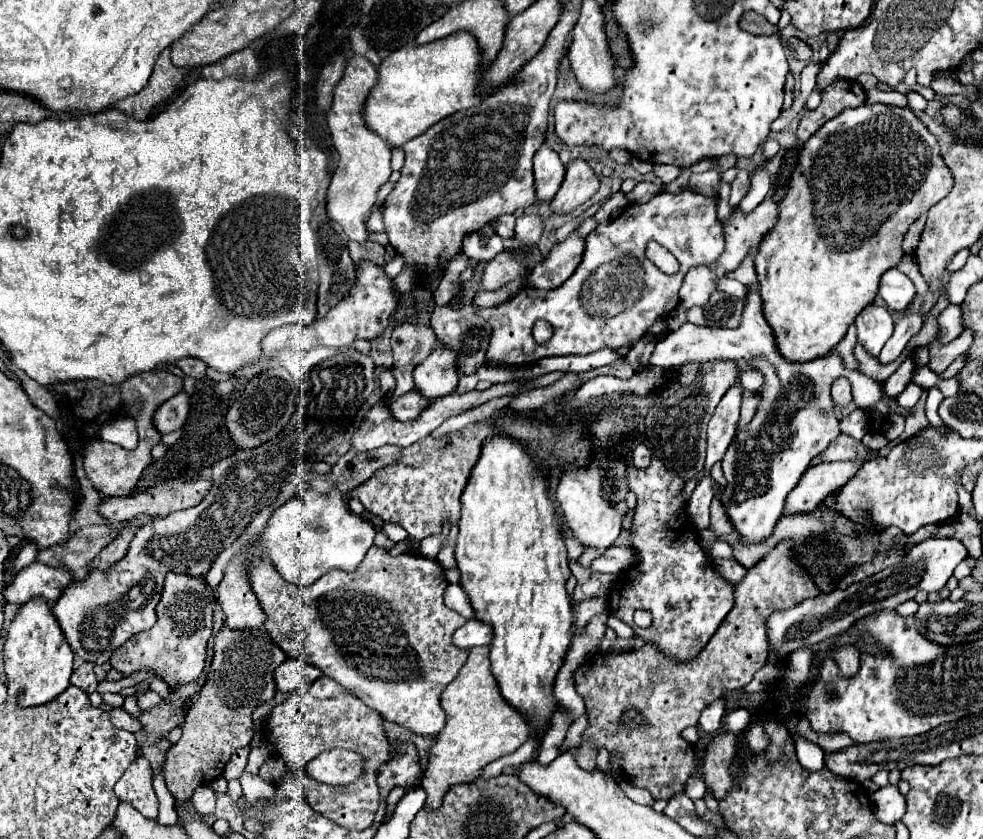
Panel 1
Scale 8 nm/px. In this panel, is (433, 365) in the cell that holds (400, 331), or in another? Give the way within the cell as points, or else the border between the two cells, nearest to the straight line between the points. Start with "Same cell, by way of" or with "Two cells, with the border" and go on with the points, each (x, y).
Two cells, with the border (415, 389), (414, 370), (418, 367), (418, 364), (424, 362), (441, 345)

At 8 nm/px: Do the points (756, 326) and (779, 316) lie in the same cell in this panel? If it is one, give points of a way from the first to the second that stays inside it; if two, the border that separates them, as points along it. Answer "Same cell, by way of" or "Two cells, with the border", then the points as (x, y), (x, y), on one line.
Two cells, with the border (759, 289), (766, 320), (769, 321), (770, 326), (773, 328), (782, 356), (785, 356), (792, 362), (809, 362), (813, 360)

